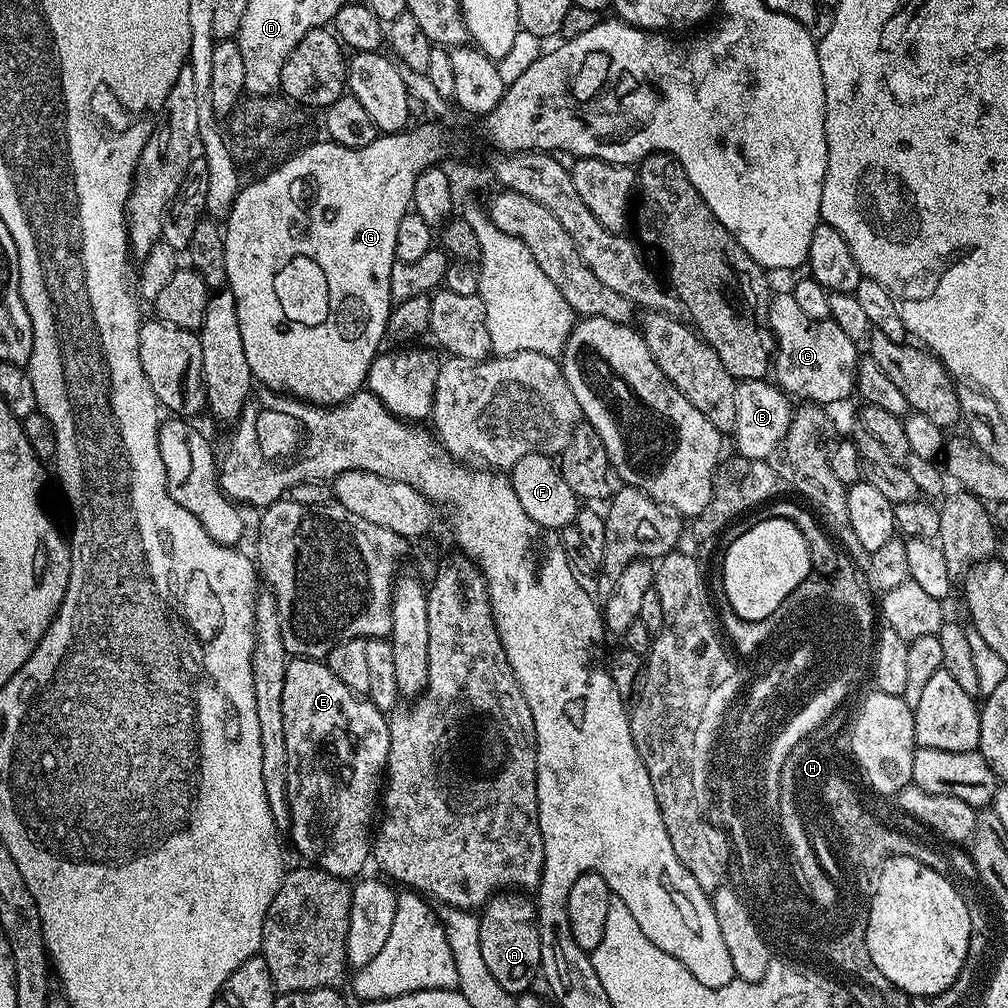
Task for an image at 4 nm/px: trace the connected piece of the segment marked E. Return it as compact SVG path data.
M316 658L289 659L286 682L282 685L282 726L286 730L292 844L308 859L305 861L335 876L359 877L364 863L370 860L374 817L382 792L381 773L385 771L390 742L394 738L393 733L388 733L384 720L387 720L385 713L379 712L367 698L358 699L357 693L338 682L327 663Z

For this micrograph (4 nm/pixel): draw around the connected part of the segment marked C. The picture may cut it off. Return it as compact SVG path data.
M784 290L771 297L768 301L768 321L772 327L774 341L774 380L783 388L789 397L797 398L804 402L811 402L821 406L836 404L849 395L853 395L856 386L856 365L858 363L857 341L850 339L831 318L815 320L806 318L806 313L800 309L798 302L794 302L791 291Z

